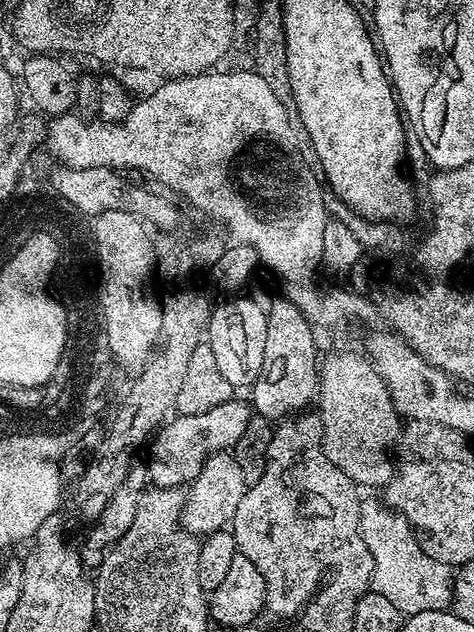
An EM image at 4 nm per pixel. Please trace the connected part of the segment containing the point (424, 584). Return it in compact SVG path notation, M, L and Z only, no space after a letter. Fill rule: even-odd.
M367 498L360 505L359 527L363 542L374 559L371 588L376 593L385 596L405 616L451 606L453 568L424 553L411 522L388 515L379 500Z

